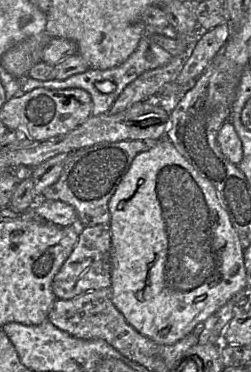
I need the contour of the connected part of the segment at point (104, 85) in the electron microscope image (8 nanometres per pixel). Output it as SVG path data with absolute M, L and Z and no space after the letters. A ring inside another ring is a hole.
M170 24L166 27L146 26L145 31L135 51L118 66L106 70L88 69L84 73L72 75L64 80L53 79L41 81L34 78L26 77L22 80L20 92L29 92L38 87L47 88L50 90L80 88L87 91L91 96L92 116L98 116L104 113L108 113L116 98L121 94L121 92L127 85L133 82L142 73L164 66L173 58L173 56L168 51L152 41L152 37L154 34L161 34L172 39L175 39L178 36L176 30ZM148 52L151 52L154 55L154 58L151 61L146 58L146 54Z

